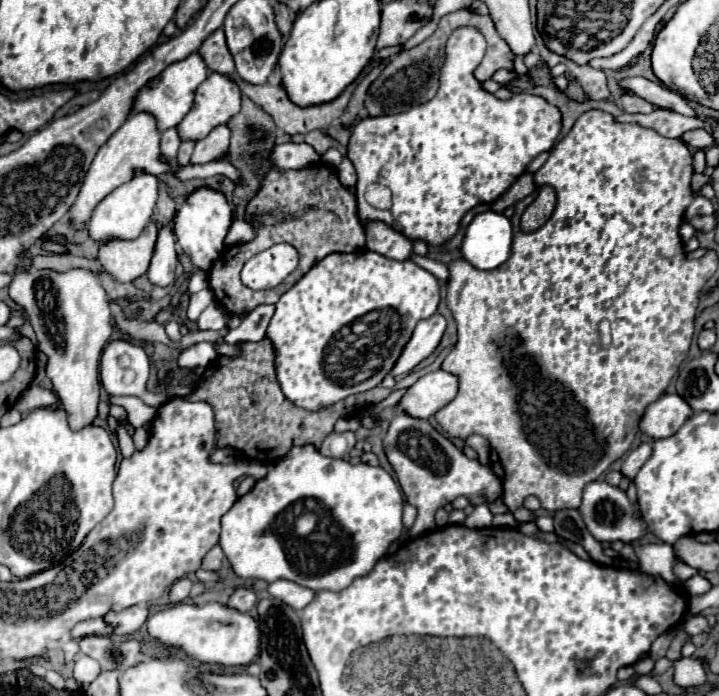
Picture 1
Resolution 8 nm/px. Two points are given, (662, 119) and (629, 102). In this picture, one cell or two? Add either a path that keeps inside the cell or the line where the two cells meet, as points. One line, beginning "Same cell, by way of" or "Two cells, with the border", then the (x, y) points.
Two cells, with the border (623, 113), (649, 114), (650, 112), (653, 112), (655, 108)

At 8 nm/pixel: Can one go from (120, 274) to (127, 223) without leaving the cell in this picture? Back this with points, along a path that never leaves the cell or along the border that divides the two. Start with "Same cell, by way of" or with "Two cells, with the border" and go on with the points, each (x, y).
Two cells, with the border (102, 243), (109, 242), (110, 240), (135, 240), (143, 232), (143, 229), (153, 219)

